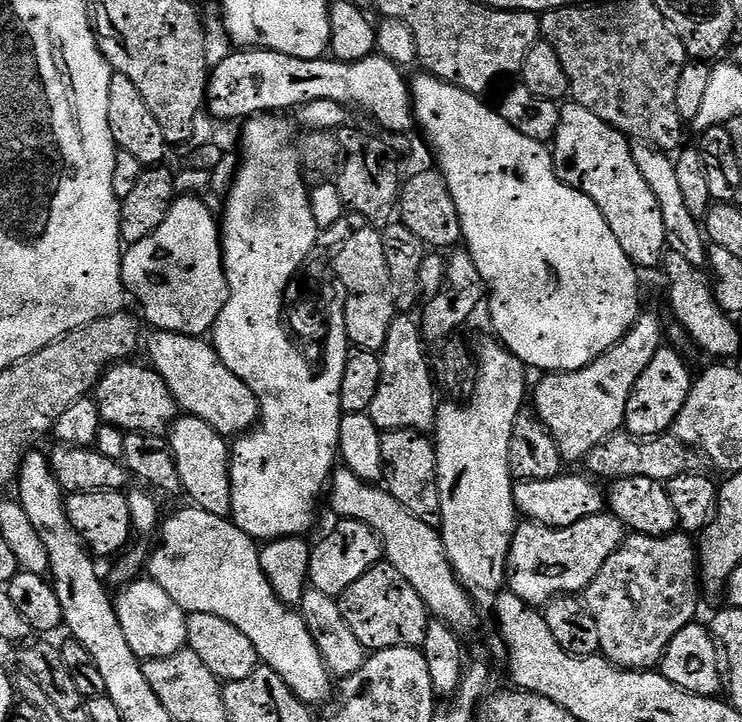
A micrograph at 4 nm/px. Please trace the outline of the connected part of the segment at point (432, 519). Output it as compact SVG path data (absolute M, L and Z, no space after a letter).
M390 430L380 433L382 442L383 483L389 494L398 498L414 518L422 518L426 526L439 529L442 522L442 494L438 486L436 445L425 433L410 430Z

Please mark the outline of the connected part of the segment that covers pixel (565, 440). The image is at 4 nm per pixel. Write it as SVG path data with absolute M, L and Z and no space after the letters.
M644 310L627 336L585 368L573 372L550 372L539 377L540 385L534 388L534 412L554 438L565 461L583 461L594 446L624 428L626 402L630 402L630 394L638 378L642 378L642 370L654 362L654 354L658 354L665 340L665 321L660 321L658 313Z

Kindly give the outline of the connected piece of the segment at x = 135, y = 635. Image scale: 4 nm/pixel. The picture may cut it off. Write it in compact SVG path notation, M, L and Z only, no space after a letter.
M137 578L125 588L128 589L120 597L117 595L114 603L118 622L122 622L122 630L126 634L126 642L130 642L130 650L134 650L136 657L143 662L166 658L182 651L188 643L188 616L180 609L178 602L174 602L174 598L170 598L170 594L166 594L166 590L162 590L162 586L150 578Z

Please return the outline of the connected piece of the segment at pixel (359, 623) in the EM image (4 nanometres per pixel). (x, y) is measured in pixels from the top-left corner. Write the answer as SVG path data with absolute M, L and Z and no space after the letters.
M381 562L366 570L350 590L338 597L338 603L342 618L346 618L354 630L354 638L358 638L364 648L420 648L426 642L428 607L418 598L418 590L414 590L390 563Z

